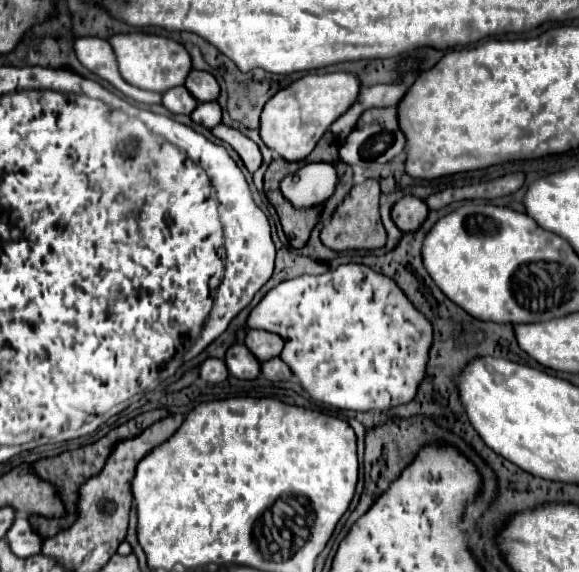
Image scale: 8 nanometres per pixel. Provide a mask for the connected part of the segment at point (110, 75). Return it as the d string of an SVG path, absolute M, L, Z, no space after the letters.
M79 38L75 42L75 52L79 62L89 68L91 72L95 72L97 76L101 76L103 80L107 80L109 84L113 84L119 92L123 92L125 96L141 102L141 104L159 104L161 102L161 94L157 92L149 92L149 90L141 90L135 88L131 84L127 84L117 68L117 58L113 54L113 48L107 40L103 38Z

